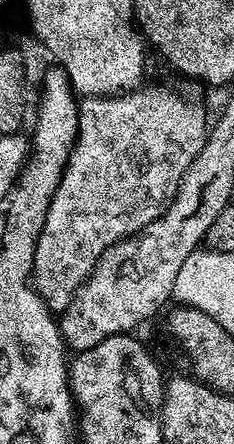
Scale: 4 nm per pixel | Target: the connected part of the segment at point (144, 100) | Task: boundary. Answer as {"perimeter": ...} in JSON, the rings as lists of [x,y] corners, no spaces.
{"perimeter":[[[137,87],[129,92],[113,95],[111,97],[85,97],[81,96],[78,101],[78,112],[80,115],[80,126],[76,132],[76,146],[72,148],[72,154],[68,157],[68,165],[64,169],[62,179],[58,183],[58,187],[52,196],[50,207],[46,211],[46,223],[40,232],[40,238],[36,244],[36,250],[32,256],[32,276],[30,278],[33,285],[36,286],[36,293],[42,298],[49,309],[53,311],[63,311],[72,297],[80,290],[84,280],[96,270],[96,265],[102,259],[102,255],[110,247],[114,247],[114,243],[124,241],[128,237],[139,233],[145,229],[150,223],[154,223],[154,219],[158,219],[166,210],[168,204],[176,198],[176,192],[180,186],[180,180],[184,173],[190,167],[190,163],[194,163],[194,159],[198,155],[198,151],[202,151],[204,146],[204,138],[210,132],[209,122],[204,122],[204,113],[196,105],[191,105],[188,101],[183,101],[176,93],[171,93],[168,89],[144,89],[145,87]]]}

